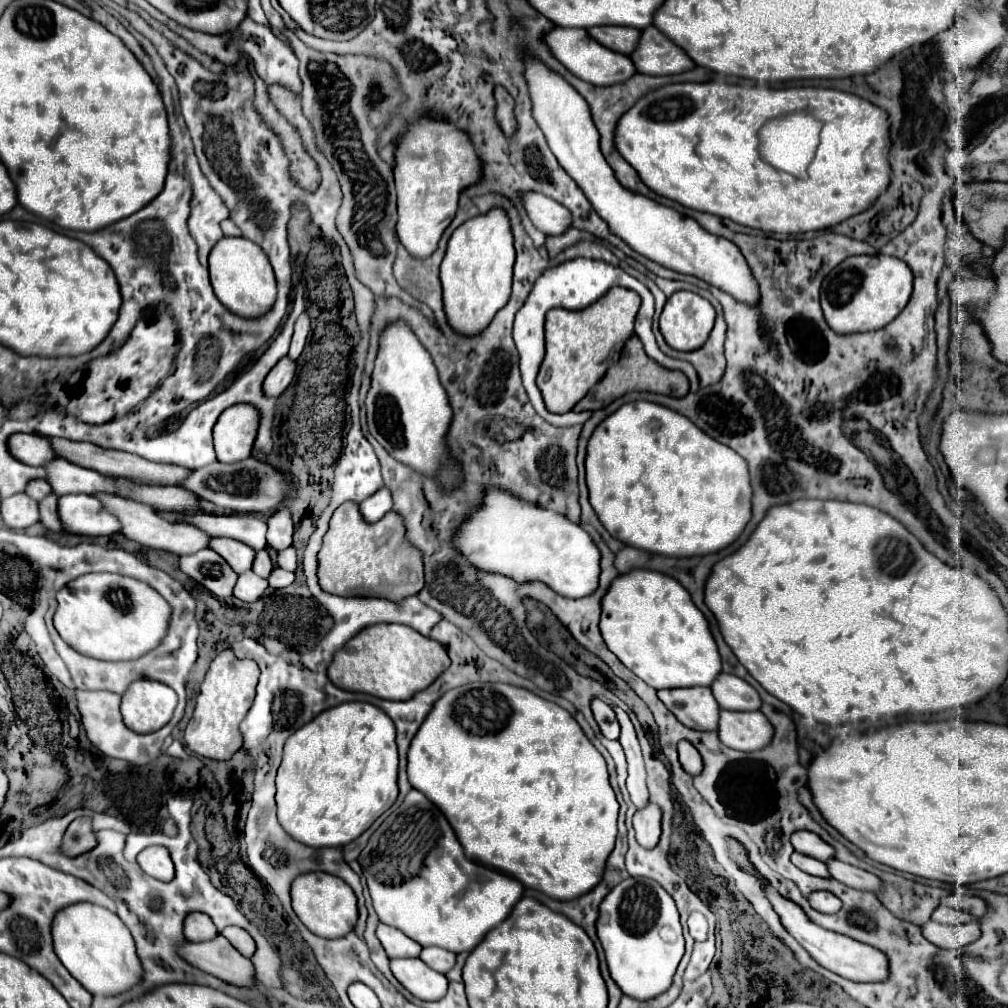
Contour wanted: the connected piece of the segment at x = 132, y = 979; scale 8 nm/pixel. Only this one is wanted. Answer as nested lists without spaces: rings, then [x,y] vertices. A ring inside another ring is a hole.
[[[79,902],[61,908],[51,922],[51,936],[55,954],[63,966],[91,994],[115,996],[141,980],[141,962],[135,954],[135,942],[127,926],[121,922],[121,918],[117,918],[117,914],[105,910],[103,906]]]

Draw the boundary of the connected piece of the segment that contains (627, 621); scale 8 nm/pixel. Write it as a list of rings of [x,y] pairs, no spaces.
[[[633,568],[625,574],[619,574],[611,584],[607,594],[601,598],[601,634],[607,648],[637,674],[643,682],[661,688],[689,688],[689,686],[711,686],[713,678],[721,672],[721,658],[715,646],[715,640],[709,632],[707,620],[701,610],[693,604],[689,592],[671,576],[657,570]]]

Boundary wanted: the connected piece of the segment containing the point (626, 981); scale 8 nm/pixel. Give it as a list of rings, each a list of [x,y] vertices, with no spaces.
[[[649,878],[619,882],[601,902],[597,936],[607,956],[609,974],[625,996],[649,1000],[669,990],[685,952],[685,940],[675,902],[657,882]]]

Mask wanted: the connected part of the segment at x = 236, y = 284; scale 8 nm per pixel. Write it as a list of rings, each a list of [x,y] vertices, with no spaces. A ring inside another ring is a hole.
[[[223,238],[217,242],[209,256],[209,274],[219,302],[241,318],[261,318],[261,314],[267,314],[277,300],[277,284],[269,258],[259,246],[245,238]]]

